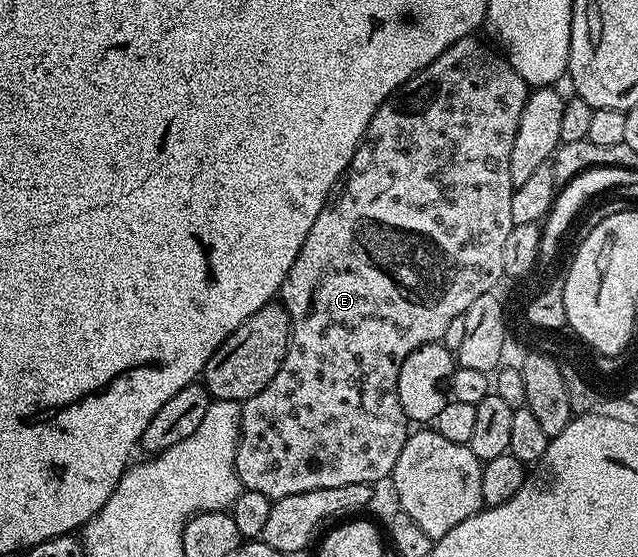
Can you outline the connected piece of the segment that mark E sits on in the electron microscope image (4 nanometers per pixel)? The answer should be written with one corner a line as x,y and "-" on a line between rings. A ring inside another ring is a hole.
476,39
454,42
454,46
438,54
430,66
411,76
389,100
378,106
354,158
348,163
347,172
333,188
318,218
314,218
314,226
310,226
310,234
306,234
306,242
302,242
302,250
298,250
298,258
294,258
294,266
290,266
278,293
279,303
284,305
290,318
290,338
284,361
278,366
278,374
270,378
266,390
258,390
254,398
243,401
240,409
236,473
245,489
258,490
258,494
266,494
273,501
310,490
355,484
376,486
379,480
387,481
410,435
410,421
402,410
402,402
398,402
398,374
402,370
402,362
406,362
414,350
443,341
446,326
450,326
454,318
463,316
474,298
482,298
482,294
492,292
505,275
502,248
513,226
510,218
514,187
510,178
510,150
514,150
514,134
518,134
518,118
522,118
522,106
526,106
530,86
508,65
499,51
491,52

